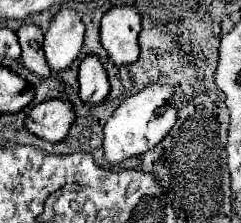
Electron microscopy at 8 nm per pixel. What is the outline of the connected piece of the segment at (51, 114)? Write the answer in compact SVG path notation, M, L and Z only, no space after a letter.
M51 99L35 105L29 111L29 115L25 117L25 127L49 143L59 143L67 137L73 119L75 113L67 105L67 101Z

